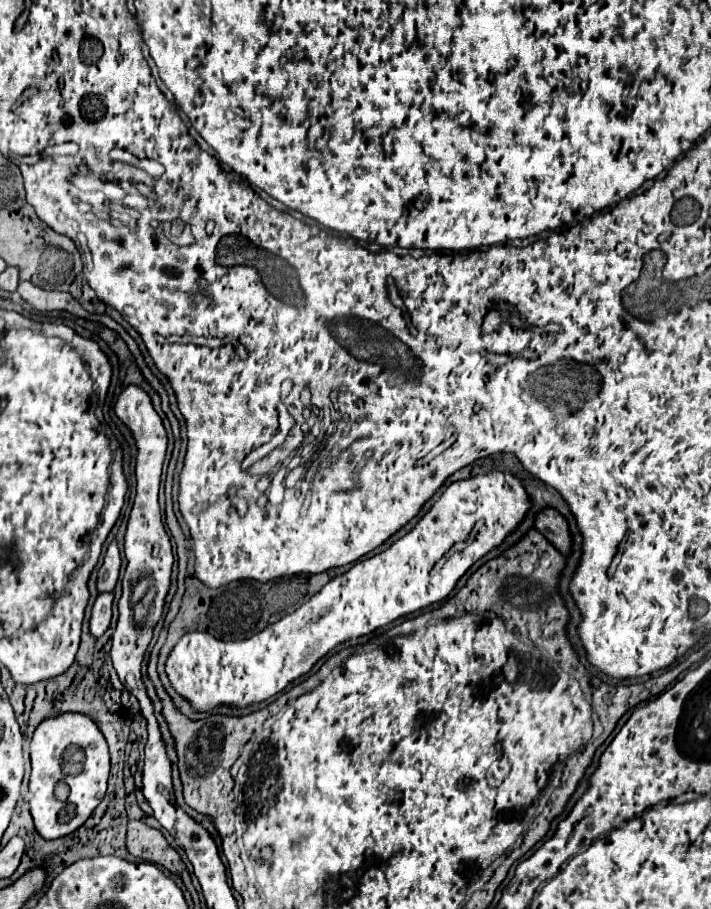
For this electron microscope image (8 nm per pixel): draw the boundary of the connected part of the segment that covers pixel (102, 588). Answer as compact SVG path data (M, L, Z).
M112 542L112 544L108 546L106 556L104 556L104 562L102 562L100 570L98 570L96 590L98 590L98 592L112 592L114 586L116 586L118 574L120 574L120 552L118 552L116 542Z

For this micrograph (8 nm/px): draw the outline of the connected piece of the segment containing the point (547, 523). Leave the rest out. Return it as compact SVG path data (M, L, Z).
M546 508L542 514L536 518L536 528L540 534L564 556L570 556L572 552L572 536L568 530L568 522L552 508Z

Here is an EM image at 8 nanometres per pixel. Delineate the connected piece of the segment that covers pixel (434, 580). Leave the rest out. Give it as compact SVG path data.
M490 472L452 482L444 490L440 500L434 502L430 512L406 536L396 540L384 552L356 562L346 574L330 580L296 612L284 616L276 624L270 624L260 634L236 642L216 640L206 632L184 634L166 658L166 676L172 688L192 704L194 712L212 712L218 706L248 708L252 704L266 702L282 692L290 682L308 674L312 666L340 642L366 636L402 616L444 600L474 562L498 548L506 540L506 536L510 536L518 528L530 508L532 502L528 492L512 474Z

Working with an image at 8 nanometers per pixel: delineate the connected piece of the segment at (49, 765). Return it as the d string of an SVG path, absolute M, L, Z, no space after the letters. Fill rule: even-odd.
M60 714L44 720L30 744L32 776L30 776L30 814L36 832L44 840L56 840L78 830L102 802L106 794L106 780L110 772L110 756L104 734L84 714ZM58 782L70 786L68 802L54 798L54 786Z

